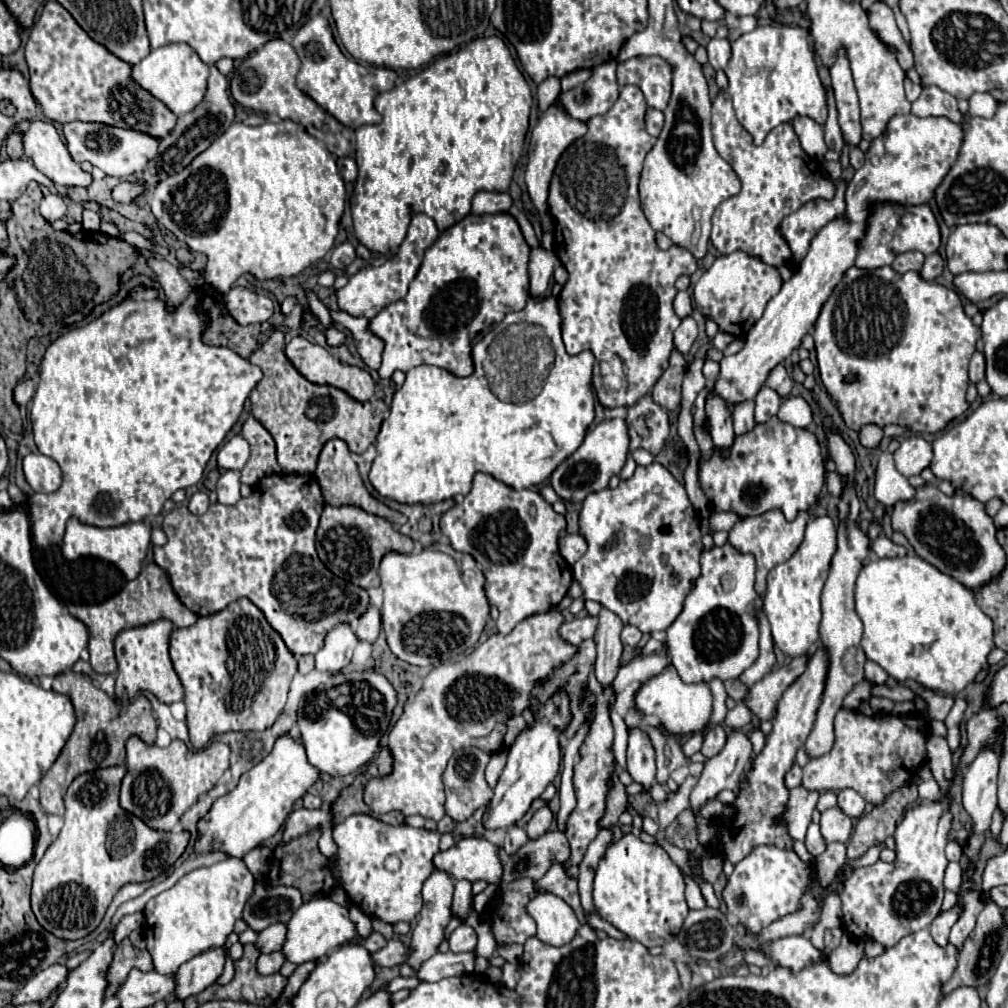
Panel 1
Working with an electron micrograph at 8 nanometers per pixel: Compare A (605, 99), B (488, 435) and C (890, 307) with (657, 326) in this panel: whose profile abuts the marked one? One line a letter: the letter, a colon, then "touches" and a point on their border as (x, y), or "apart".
A: touches (609, 109)
B: touches (561, 335)
C: apart

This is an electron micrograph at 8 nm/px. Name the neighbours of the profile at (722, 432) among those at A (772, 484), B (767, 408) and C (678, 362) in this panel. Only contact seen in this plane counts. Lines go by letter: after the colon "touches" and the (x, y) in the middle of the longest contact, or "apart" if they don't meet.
A: touches (729, 449)
B: apart
C: apart

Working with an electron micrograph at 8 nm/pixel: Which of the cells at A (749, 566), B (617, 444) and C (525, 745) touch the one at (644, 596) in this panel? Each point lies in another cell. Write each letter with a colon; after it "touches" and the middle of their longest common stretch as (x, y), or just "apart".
A: touches (688, 592)
B: touches (592, 492)
C: apart

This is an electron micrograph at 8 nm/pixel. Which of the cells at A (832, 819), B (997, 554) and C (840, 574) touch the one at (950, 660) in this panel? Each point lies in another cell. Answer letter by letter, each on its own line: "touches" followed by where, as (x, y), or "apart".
A: apart
B: touches (944, 572)
C: touches (858, 616)

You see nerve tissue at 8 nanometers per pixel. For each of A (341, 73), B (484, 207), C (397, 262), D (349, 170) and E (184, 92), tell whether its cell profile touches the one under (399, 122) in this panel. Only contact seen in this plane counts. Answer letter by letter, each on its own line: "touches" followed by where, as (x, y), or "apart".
A: touches (375, 108)
B: touches (485, 190)
C: touches (409, 225)
D: touches (357, 167)
E: apart

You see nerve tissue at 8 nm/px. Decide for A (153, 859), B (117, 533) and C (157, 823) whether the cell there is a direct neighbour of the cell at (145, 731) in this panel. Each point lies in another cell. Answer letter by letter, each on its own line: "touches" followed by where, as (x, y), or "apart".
A: touches (81, 774)
B: apart
C: touches (140, 739)

